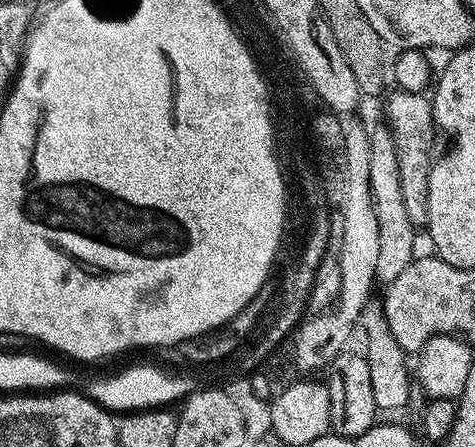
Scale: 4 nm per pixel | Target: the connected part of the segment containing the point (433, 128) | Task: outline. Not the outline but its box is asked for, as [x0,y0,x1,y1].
[384,88,439,228]

